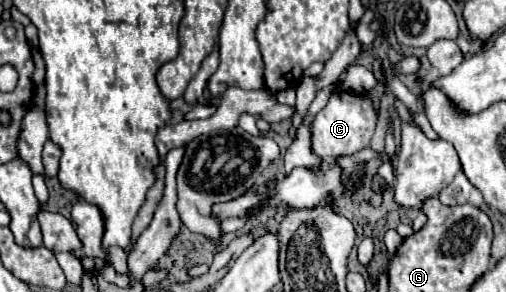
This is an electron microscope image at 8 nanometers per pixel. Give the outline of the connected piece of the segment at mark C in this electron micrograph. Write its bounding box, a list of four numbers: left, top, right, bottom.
[311,91,377,159]

